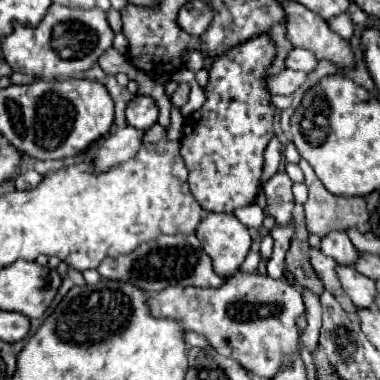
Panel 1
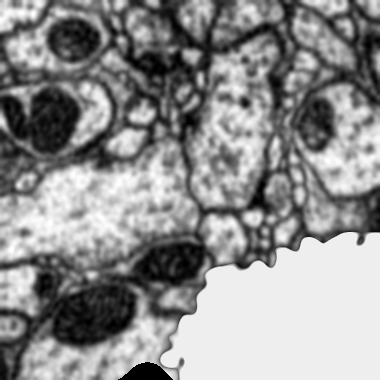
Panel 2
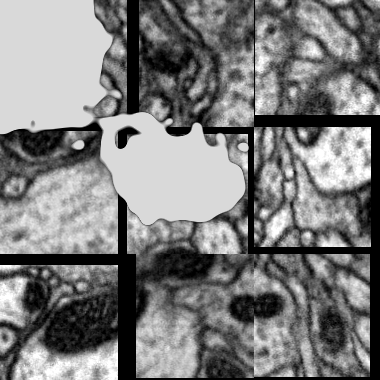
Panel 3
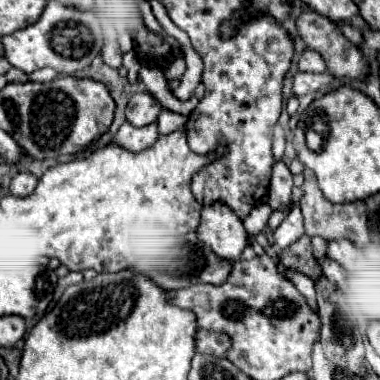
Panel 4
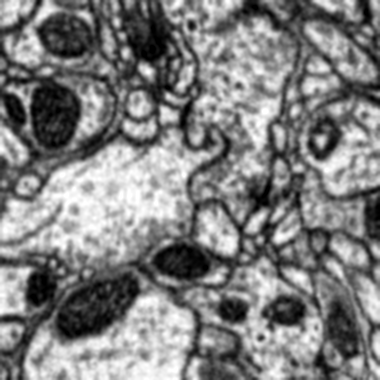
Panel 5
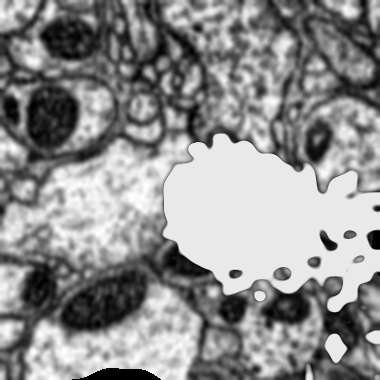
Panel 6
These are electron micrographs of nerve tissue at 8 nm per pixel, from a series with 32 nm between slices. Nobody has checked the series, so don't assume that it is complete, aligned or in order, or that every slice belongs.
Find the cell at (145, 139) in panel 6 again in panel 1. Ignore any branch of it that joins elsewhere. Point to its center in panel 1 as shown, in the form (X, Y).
(120, 149)

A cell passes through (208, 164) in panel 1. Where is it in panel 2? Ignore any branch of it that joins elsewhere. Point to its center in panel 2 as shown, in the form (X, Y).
(226, 141)

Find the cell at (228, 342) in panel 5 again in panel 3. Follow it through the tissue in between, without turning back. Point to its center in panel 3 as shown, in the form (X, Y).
(211, 339)

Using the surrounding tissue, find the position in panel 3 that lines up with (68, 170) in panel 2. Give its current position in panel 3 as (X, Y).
(59, 174)

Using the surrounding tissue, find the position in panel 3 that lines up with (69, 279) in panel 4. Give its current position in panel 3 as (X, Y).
(60, 290)

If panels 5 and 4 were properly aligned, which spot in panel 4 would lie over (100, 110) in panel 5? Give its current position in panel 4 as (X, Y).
(99, 114)

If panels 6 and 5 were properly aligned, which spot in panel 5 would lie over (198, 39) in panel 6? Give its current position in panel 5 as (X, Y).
(192, 37)

